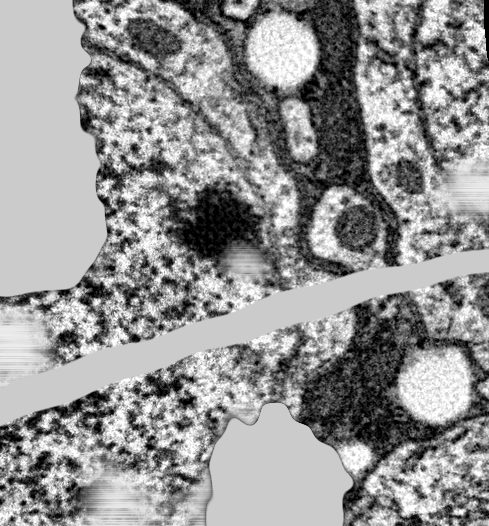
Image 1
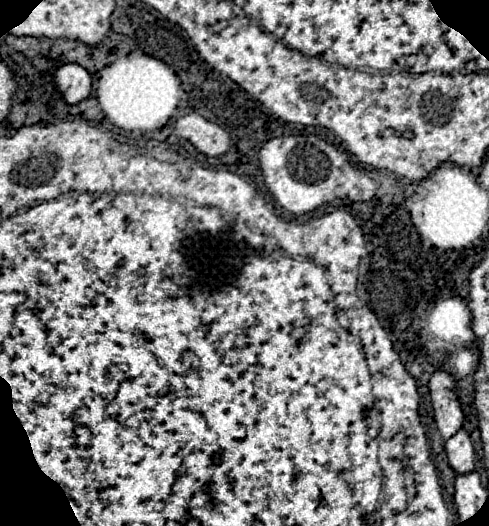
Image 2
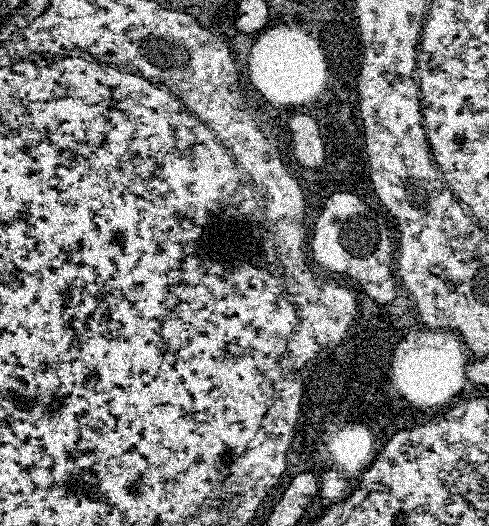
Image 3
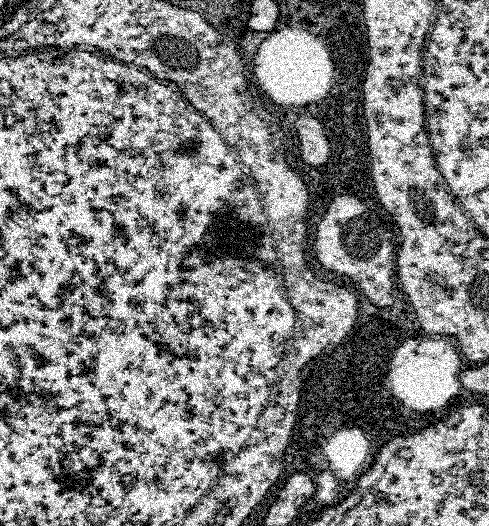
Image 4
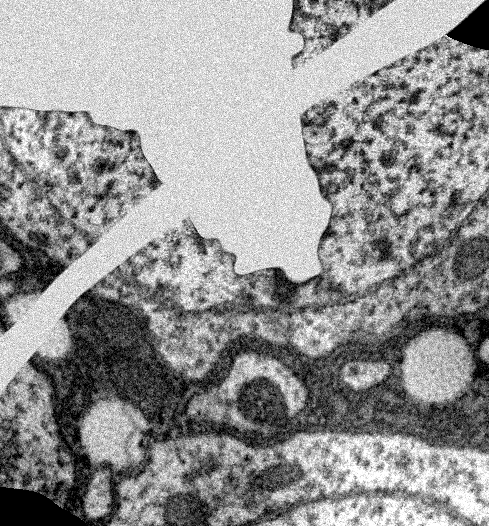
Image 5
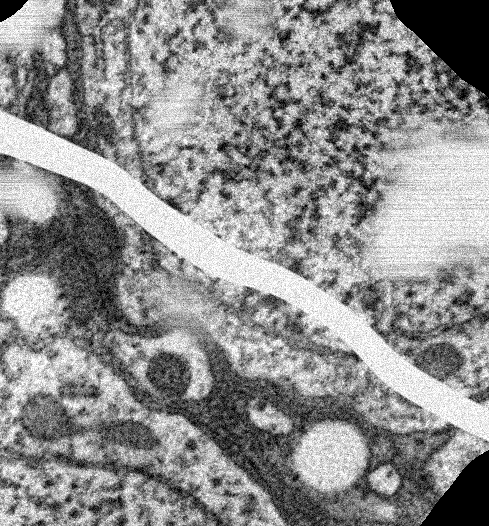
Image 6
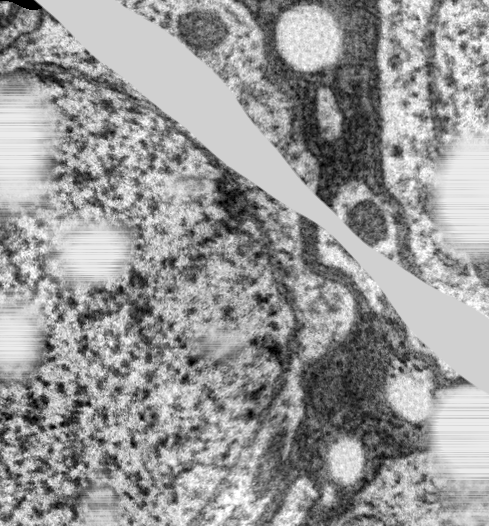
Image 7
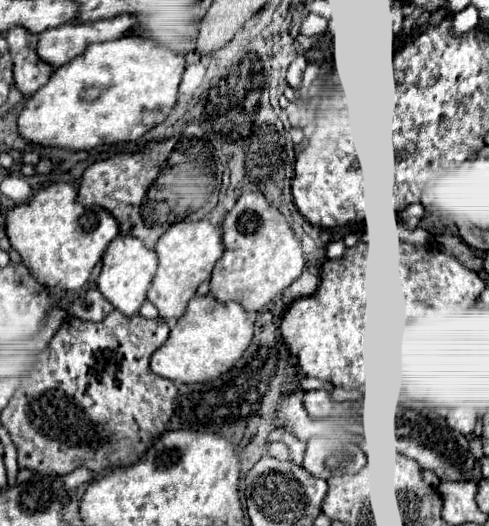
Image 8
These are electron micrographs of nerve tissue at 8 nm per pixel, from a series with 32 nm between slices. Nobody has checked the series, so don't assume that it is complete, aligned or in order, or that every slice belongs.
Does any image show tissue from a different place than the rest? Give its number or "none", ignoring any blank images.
8

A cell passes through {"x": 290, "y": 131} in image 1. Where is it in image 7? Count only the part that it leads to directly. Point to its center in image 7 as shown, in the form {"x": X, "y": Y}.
{"x": 330, "y": 120}

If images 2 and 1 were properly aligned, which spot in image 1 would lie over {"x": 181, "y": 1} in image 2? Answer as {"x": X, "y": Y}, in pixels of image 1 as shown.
{"x": 377, "y": 15}

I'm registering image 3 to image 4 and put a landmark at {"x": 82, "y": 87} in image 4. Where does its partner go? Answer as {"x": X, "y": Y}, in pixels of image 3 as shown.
{"x": 77, "y": 92}

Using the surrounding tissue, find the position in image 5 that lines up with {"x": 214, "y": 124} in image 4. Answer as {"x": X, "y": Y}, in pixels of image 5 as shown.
{"x": 398, "y": 277}

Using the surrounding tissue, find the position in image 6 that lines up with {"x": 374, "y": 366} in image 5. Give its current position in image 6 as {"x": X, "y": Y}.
{"x": 280, "y": 416}

